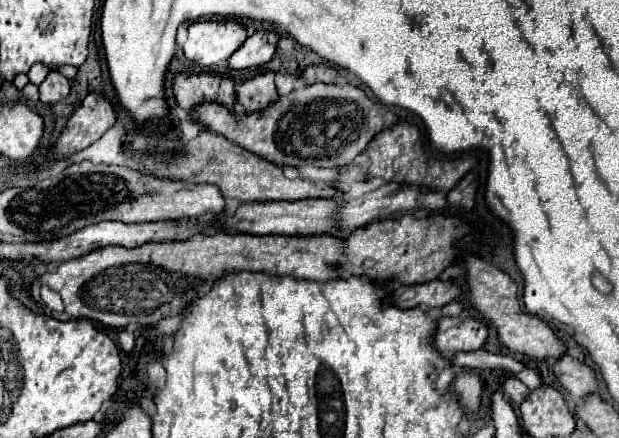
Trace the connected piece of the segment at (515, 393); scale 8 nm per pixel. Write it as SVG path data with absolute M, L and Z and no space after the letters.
M512 377L502 383L502 389L514 403L520 403L528 395L528 387L524 383L520 383L518 379L512 379Z

